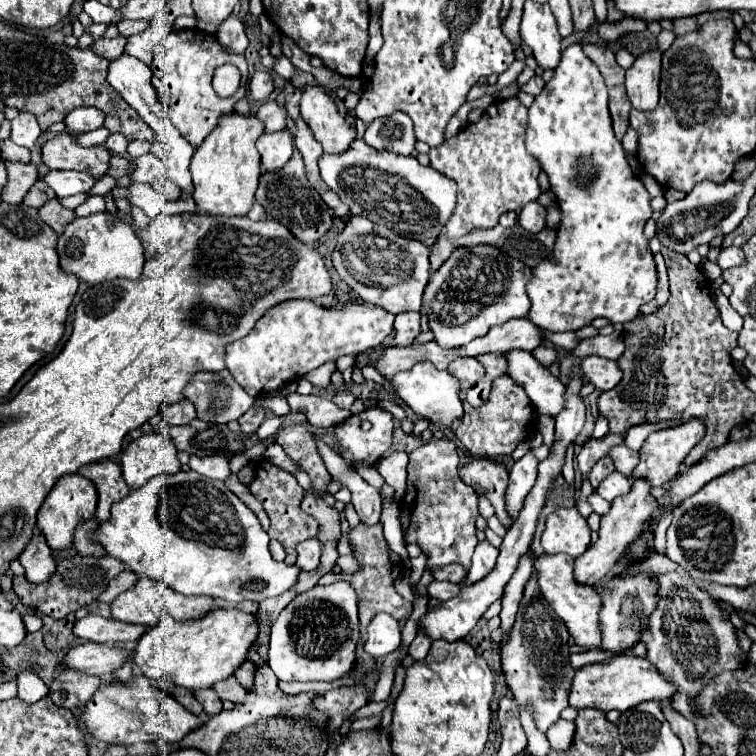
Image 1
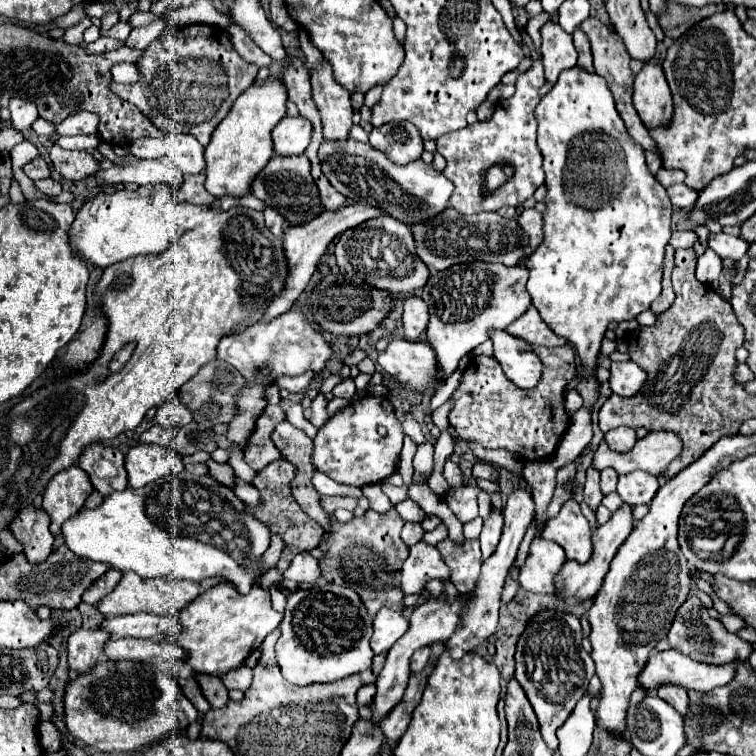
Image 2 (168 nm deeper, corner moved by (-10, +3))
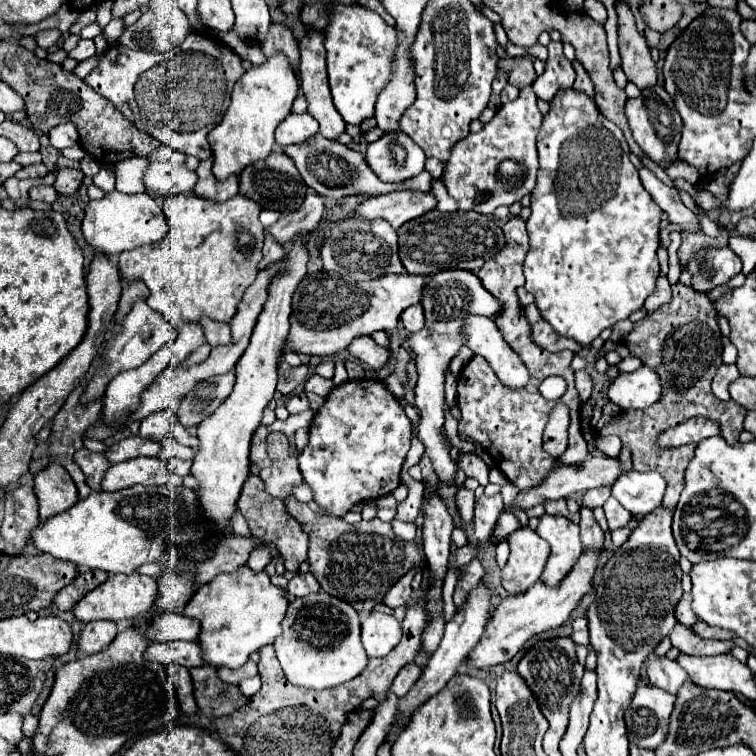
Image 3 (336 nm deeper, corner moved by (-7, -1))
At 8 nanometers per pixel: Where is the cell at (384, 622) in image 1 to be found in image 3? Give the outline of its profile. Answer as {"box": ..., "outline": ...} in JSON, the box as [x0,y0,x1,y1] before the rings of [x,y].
{"box":[361,611,401,657],"outline":[[[371,611],[361,623],[361,641],[369,657],[387,655],[401,637],[401,623],[387,613]]]}

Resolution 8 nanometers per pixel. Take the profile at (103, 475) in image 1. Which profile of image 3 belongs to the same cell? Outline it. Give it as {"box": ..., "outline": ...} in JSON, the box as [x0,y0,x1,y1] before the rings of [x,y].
{"box":[73,449,109,491],"outline":[[[79,449],[75,451],[73,455],[75,463],[81,467],[81,471],[85,473],[87,477],[87,485],[93,489],[93,491],[101,491],[101,481],[105,477],[105,471],[109,469],[109,461],[105,457],[105,453],[93,453],[89,449]]]}

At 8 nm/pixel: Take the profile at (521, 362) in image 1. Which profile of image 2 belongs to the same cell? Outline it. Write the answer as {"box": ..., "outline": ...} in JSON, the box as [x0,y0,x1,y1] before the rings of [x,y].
{"box":[488,329,542,389],"outline":[[[490,329],[488,335],[494,345],[494,359],[502,365],[504,375],[520,389],[534,387],[542,375],[542,361],[530,351],[530,345],[508,331]]]}

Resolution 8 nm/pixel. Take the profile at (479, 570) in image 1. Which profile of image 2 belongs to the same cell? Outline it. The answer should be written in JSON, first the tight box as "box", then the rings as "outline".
{"box":[480,509,504,559],"outline":[[[492,509],[490,517],[484,519],[484,527],[480,533],[480,545],[482,545],[482,559],[490,557],[490,553],[494,553],[496,545],[498,545],[498,537],[502,533],[502,525],[504,525],[504,517],[498,509]]]}

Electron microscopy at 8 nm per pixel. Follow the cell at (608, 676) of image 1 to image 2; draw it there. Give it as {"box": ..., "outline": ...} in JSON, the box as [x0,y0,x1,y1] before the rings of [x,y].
{"box":[638,649,736,693],"outline":[[[670,649],[670,651],[662,651],[662,653],[654,653],[646,665],[646,669],[642,671],[642,677],[638,679],[640,687],[648,689],[648,691],[656,691],[658,685],[664,685],[666,681],[670,683],[676,683],[676,685],[682,685],[684,689],[698,689],[698,691],[704,691],[708,693],[710,689],[714,687],[720,687],[720,685],[726,685],[734,679],[736,675],[736,663],[726,663],[726,665],[708,665],[708,663],[700,663],[700,661],[694,661],[682,653],[678,653],[676,649]]]}

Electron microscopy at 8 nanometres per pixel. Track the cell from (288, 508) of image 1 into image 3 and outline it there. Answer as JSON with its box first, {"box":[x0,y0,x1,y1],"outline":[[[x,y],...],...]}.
{"box":[237,475,309,571],"outline":[[[251,475],[243,489],[241,489],[241,495],[239,495],[239,501],[237,501],[237,507],[241,509],[243,517],[247,519],[249,523],[249,529],[253,533],[253,537],[261,539],[261,541],[267,541],[267,543],[275,543],[279,555],[283,557],[283,563],[285,563],[285,569],[287,571],[299,571],[299,565],[307,559],[307,549],[309,549],[309,537],[307,533],[303,531],[303,527],[299,527],[299,521],[295,521],[281,499],[277,497],[271,497],[267,491],[265,491],[265,485],[263,485],[263,479],[261,477],[255,477]]]}

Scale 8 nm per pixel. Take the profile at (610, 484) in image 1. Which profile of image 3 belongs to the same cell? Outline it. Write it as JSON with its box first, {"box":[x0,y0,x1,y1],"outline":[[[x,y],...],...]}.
{"box":[611,473,665,515],"outline":[[[623,473],[611,487],[611,495],[633,515],[647,515],[653,511],[665,493],[665,479],[659,473]]]}

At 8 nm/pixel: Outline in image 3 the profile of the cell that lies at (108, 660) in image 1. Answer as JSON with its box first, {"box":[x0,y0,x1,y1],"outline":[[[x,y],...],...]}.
{"box":[145,641,203,667],"outline":[[[169,641],[169,643],[151,643],[145,649],[145,661],[159,661],[161,665],[183,665],[199,667],[203,665],[201,649],[197,641]]]}

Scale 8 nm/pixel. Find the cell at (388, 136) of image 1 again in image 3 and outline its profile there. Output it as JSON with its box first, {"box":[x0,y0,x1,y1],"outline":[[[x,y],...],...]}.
{"box":[365,133,427,183],"outline":[[[383,133],[377,141],[369,143],[365,159],[367,159],[369,167],[379,175],[379,179],[397,183],[397,181],[405,181],[405,179],[419,175],[425,167],[427,157],[423,153],[423,149],[419,149],[419,145],[415,145],[415,141],[411,141],[411,137],[407,137],[405,133]]]}

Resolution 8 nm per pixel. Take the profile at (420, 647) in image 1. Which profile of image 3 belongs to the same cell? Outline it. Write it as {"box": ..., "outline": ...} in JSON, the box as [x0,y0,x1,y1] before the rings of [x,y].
{"box":[391,663,419,697],"outline":[[[411,663],[411,665],[405,665],[401,671],[399,671],[399,675],[395,677],[395,681],[393,681],[393,685],[391,685],[391,689],[395,691],[395,695],[399,695],[399,697],[403,697],[413,685],[415,685],[415,681],[419,679],[419,667],[415,665],[415,663]]]}

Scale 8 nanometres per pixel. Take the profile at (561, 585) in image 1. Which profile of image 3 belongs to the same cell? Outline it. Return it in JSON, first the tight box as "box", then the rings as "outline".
{"box":[501,529,551,593],"outline":[[[517,529],[507,537],[511,555],[501,569],[501,583],[511,593],[525,593],[543,573],[551,547],[533,529]]]}

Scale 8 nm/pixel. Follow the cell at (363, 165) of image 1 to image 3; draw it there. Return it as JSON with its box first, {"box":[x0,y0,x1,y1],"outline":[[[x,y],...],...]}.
{"box":[283,133,403,199],"outline":[[[319,133],[315,137],[309,137],[305,143],[291,145],[283,151],[295,161],[305,183],[323,197],[341,199],[347,195],[385,195],[391,191],[403,191],[403,183],[379,181],[379,177],[373,173],[373,169],[367,165],[365,157],[359,151],[353,151],[347,145],[341,145],[339,141],[325,139]]]}

